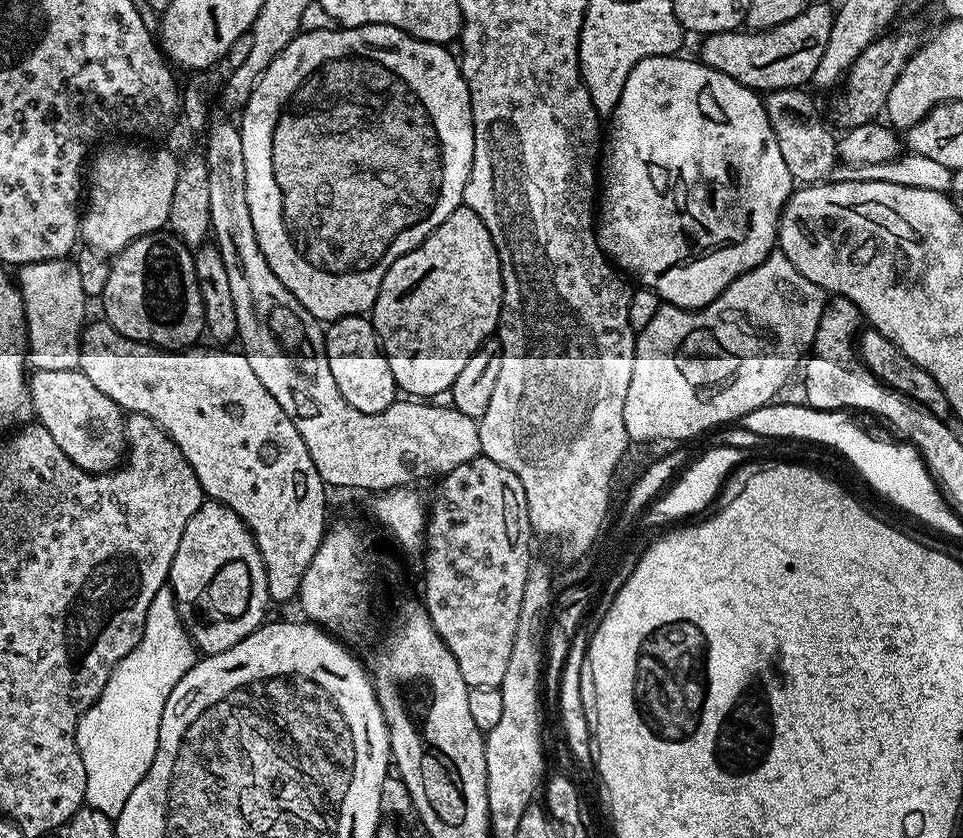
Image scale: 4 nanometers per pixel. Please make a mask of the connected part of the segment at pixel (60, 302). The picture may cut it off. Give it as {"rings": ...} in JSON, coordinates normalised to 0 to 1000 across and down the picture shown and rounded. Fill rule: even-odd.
{"rings":[[[71,308],[45,310],[20,316],[19,342],[25,362],[25,384],[29,388],[27,415],[31,421],[34,440],[82,440],[83,408],[88,390],[85,332],[81,332],[81,317]]]}

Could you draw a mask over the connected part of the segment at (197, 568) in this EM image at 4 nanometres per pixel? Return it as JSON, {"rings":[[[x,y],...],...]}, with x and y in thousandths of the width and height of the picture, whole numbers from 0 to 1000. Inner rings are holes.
{"rings":[[[213,595],[212,601],[193,623],[193,632],[189,632],[189,642],[185,647],[185,661],[181,661],[181,671],[174,681],[174,697],[183,709],[183,720],[195,751],[200,768],[212,780],[239,776],[251,761],[265,754],[275,743],[280,722],[278,709],[278,686],[272,671],[272,661],[262,641],[262,634],[233,601],[225,597]]]}

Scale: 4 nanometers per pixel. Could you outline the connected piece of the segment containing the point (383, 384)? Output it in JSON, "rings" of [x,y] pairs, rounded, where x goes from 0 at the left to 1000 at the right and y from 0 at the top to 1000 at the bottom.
{"rings":[[[381,376],[356,377],[354,382],[344,383],[336,397],[336,416],[343,432],[343,446],[347,446],[347,456],[351,456],[355,475],[359,475],[368,489],[376,489],[376,494],[393,494],[411,481],[413,464],[409,446]]]}

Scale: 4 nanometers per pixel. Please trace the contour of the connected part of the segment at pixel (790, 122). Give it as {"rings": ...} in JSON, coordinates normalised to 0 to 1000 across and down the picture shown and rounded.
{"rings":[[[834,104],[813,105],[807,110],[799,110],[792,116],[793,130],[800,141],[800,150],[804,155],[804,165],[808,165],[808,179],[812,179],[812,190],[816,193],[816,203],[820,203],[823,216],[828,221],[838,222],[859,216],[870,195],[870,162],[856,149],[854,140],[847,135],[847,124],[835,111]]]}

